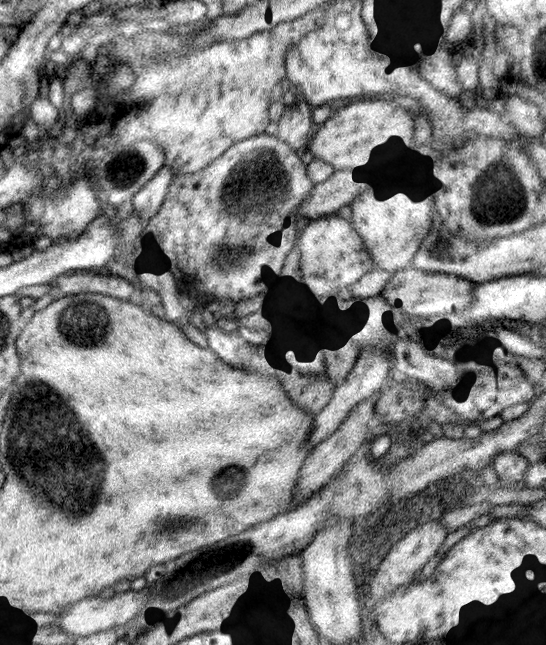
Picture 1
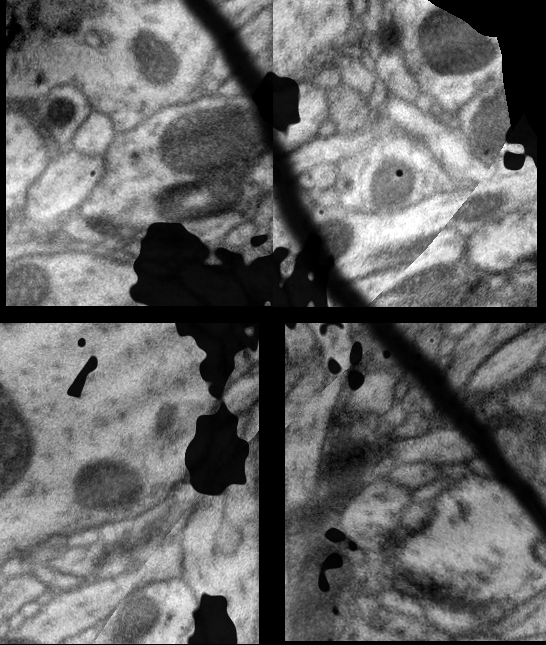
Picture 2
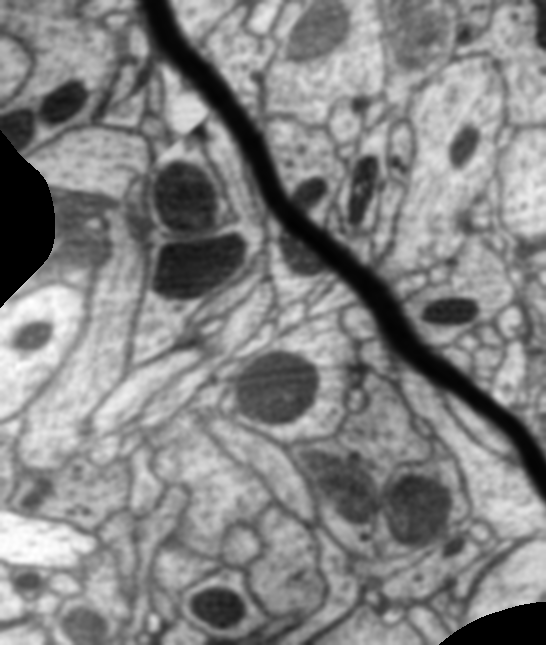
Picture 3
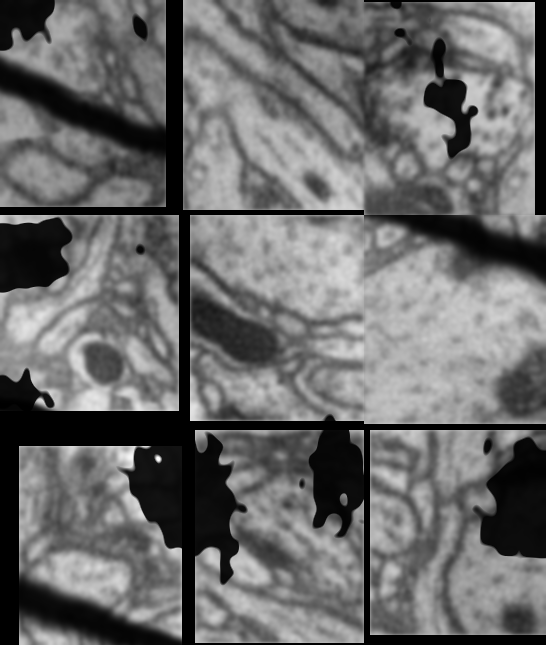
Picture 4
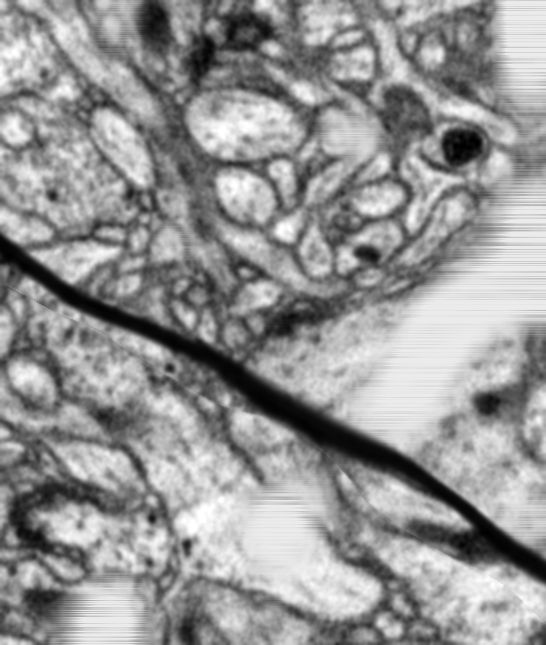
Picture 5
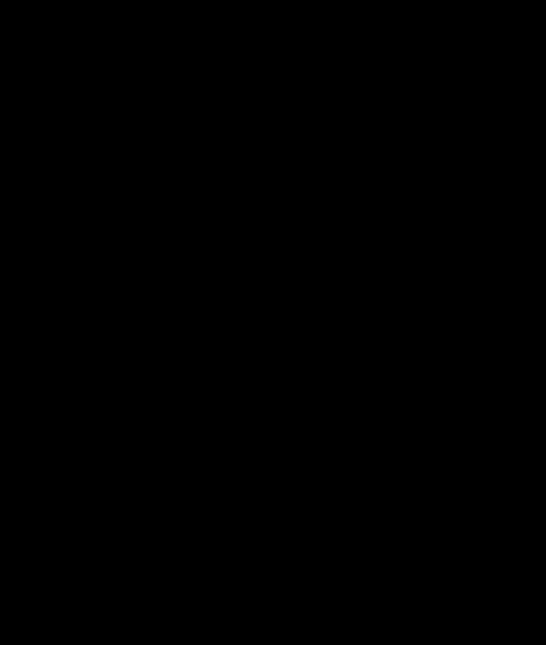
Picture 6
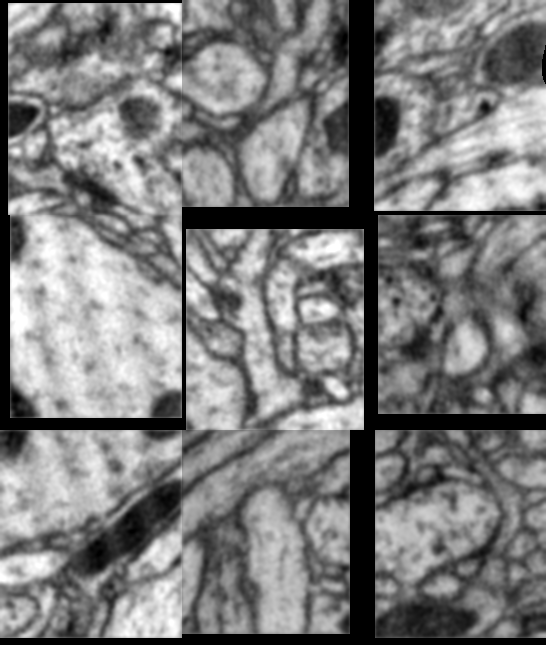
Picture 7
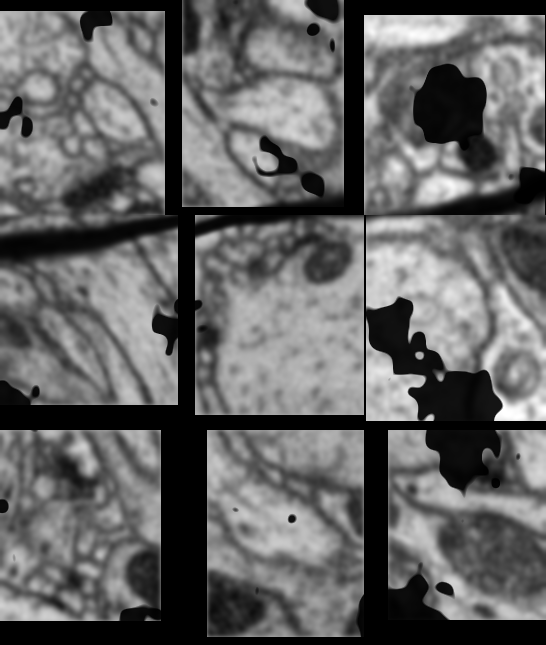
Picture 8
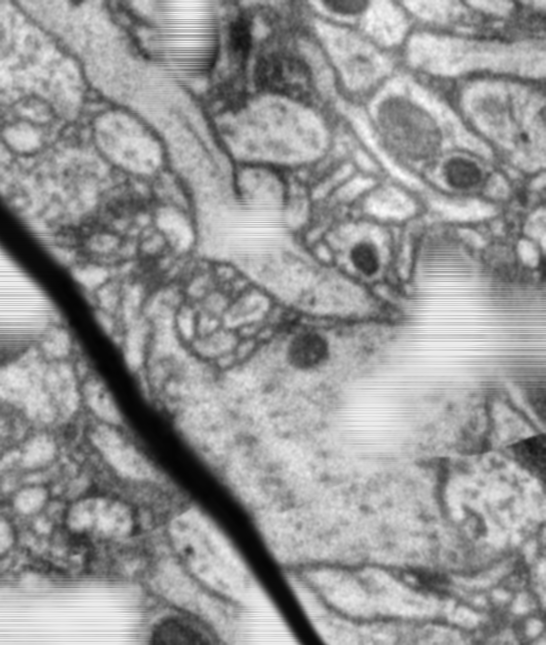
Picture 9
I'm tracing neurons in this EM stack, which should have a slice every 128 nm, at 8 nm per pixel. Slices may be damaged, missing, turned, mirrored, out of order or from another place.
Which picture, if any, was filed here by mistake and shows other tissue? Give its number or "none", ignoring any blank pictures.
3

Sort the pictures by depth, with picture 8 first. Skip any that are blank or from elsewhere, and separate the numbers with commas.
8, 9, 5, 4, 7, 1, 2

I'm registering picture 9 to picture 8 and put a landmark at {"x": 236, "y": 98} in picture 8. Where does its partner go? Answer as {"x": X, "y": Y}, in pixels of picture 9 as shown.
{"x": 252, "y": 126}

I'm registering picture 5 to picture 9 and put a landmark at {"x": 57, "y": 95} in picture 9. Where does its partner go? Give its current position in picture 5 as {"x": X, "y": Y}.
{"x": 46, "y": 84}

